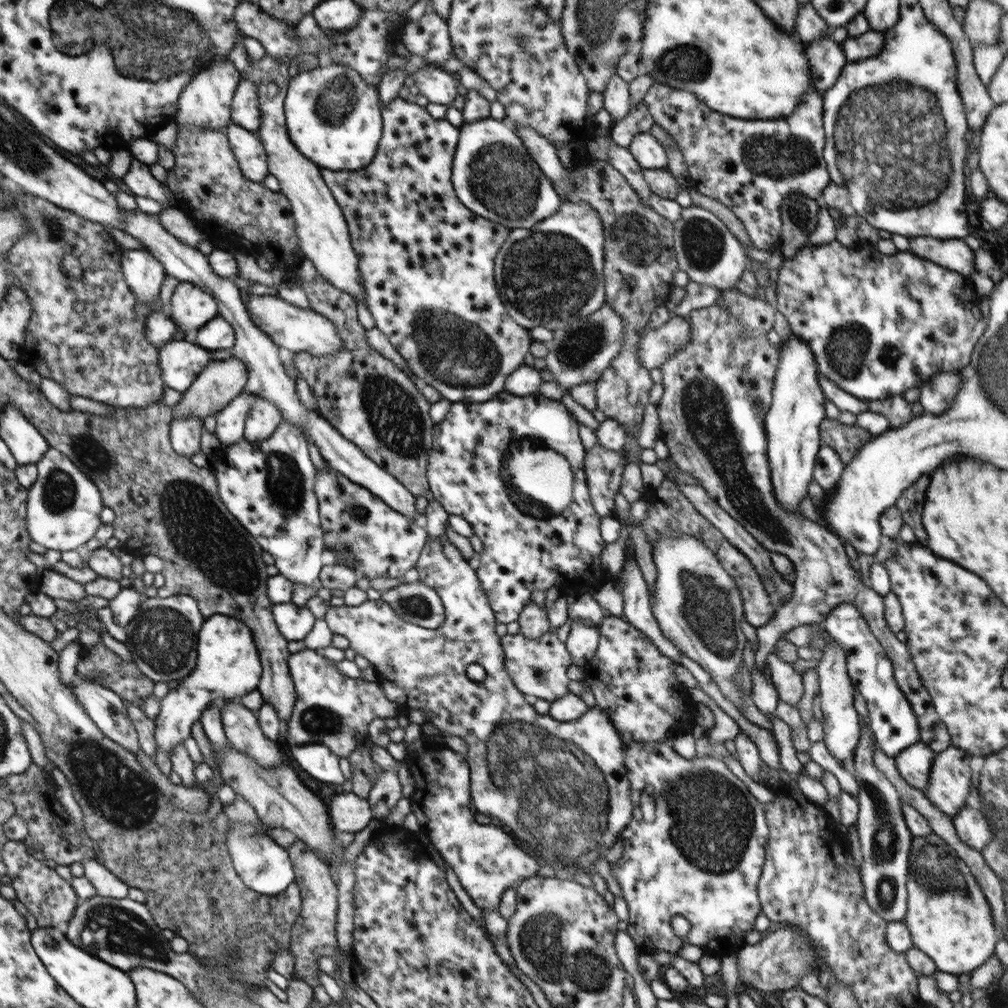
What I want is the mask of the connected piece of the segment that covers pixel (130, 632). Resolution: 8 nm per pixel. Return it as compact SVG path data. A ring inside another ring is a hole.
M175 593L167 597L147 597L140 604L136 616L124 626L127 639L124 644L130 651L136 667L142 675L154 682L178 681L190 675L196 669L199 632L204 618L199 611L199 603L192 595Z

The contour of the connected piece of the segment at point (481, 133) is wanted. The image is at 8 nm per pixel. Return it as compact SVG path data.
M485 118L464 123L459 127L459 139L453 158L451 179L462 204L472 213L511 229L530 229L537 222L552 216L564 201L552 186L552 181L542 172L530 156L517 132L504 120Z

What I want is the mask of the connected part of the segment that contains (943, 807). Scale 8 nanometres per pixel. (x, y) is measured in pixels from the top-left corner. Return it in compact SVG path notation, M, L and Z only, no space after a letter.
M950 746L935 756L927 789L922 792L944 814L953 817L965 806L972 788L972 755Z

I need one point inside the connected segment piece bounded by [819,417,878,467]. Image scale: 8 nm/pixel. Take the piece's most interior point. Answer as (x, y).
(845, 440)

